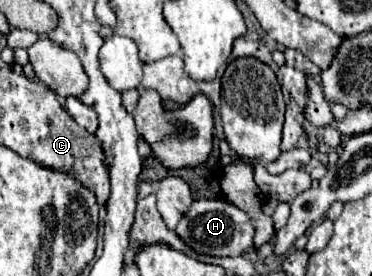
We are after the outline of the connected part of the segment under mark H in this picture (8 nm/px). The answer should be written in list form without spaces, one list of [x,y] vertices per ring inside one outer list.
[[[195,200],[189,208],[189,212],[181,218],[181,222],[175,228],[175,234],[197,254],[209,254],[209,256],[241,256],[247,252],[255,252],[253,234],[255,228],[249,220],[249,216],[237,208],[231,202],[225,200]]]

